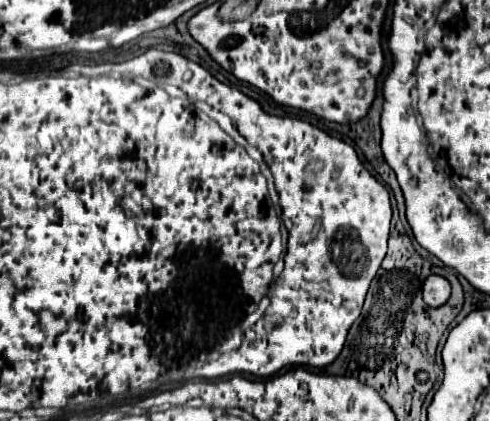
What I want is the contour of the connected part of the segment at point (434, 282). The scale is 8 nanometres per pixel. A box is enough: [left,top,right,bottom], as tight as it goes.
[423,275,451,307]

